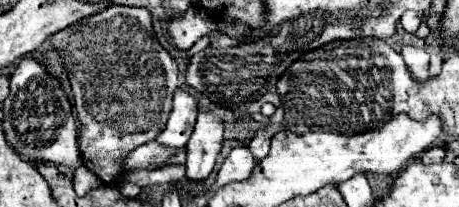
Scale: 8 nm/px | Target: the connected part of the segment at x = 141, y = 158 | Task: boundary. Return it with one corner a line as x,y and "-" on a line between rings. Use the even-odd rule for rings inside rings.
149,142
149,144
143,144
137,150
133,150
133,154
129,154
129,158
125,158
123,166
127,170
157,170
167,164
185,166
185,160
187,160
185,148
173,150
159,142

